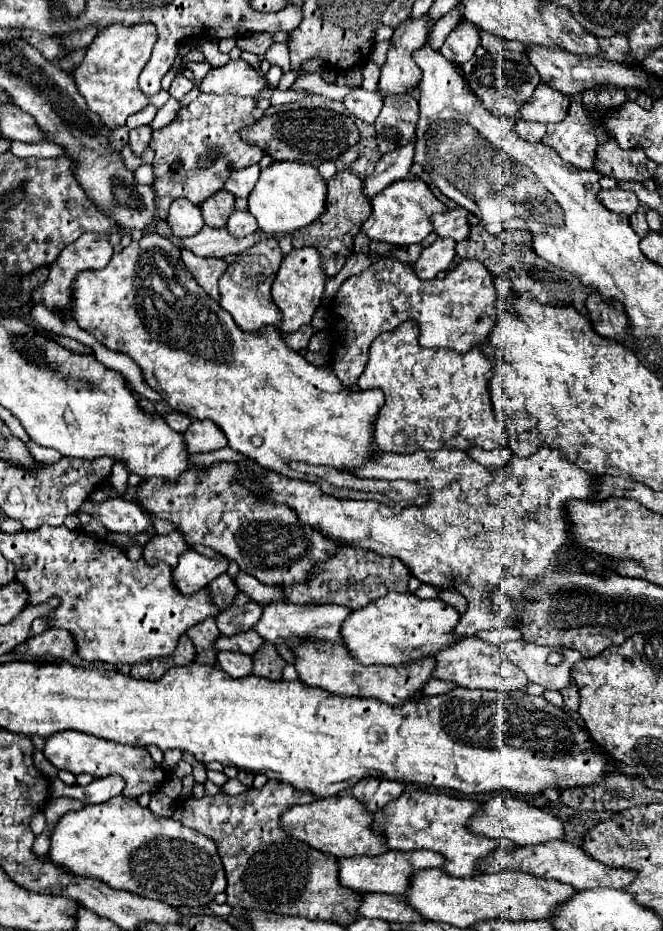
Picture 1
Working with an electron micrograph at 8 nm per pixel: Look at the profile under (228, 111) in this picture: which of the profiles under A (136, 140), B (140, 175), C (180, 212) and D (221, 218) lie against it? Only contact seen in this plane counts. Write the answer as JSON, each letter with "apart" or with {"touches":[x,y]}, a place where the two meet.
{"A":{"touches":[150,138]},"B":{"touches":[152,174]},"C":{"touches":[176,199]},"D":{"touches":[211,195]}}

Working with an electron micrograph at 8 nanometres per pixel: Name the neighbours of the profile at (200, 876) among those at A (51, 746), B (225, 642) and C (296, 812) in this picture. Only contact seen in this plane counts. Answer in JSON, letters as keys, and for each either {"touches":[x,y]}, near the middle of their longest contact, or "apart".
{"A":{"touches":[128,797]},"B":"apart","C":"apart"}

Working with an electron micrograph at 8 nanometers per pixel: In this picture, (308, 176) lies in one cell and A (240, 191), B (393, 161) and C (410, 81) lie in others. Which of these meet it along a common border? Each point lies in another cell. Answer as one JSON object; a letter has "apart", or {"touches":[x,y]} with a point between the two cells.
{"A":{"touches":[255,184]},"B":"apart","C":"apart"}

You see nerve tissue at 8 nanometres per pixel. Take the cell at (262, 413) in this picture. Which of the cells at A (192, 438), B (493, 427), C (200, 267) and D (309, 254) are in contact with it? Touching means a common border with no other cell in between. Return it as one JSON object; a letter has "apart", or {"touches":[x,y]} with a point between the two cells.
{"A":{"touches":[215,425]},"B":{"touches":[382,394]},"C":{"touches":[195,278]},"D":{"touches":[278,331]}}

